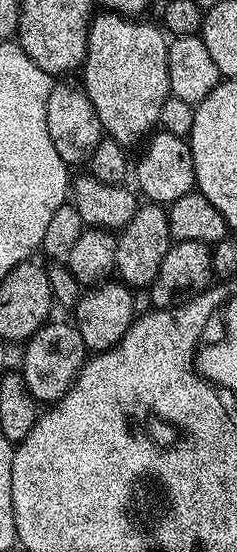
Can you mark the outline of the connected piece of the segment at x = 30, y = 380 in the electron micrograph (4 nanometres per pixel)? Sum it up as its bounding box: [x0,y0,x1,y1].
[19,320,87,404]

